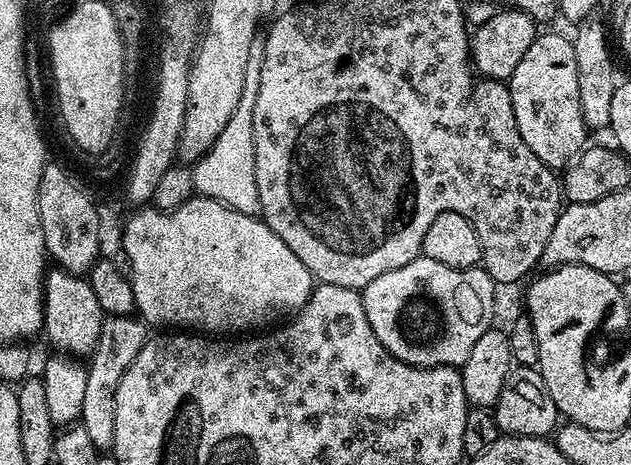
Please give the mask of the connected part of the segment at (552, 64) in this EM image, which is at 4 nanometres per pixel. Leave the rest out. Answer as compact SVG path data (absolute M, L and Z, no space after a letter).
M547 32L535 37L529 50L517 68L513 70L509 87L513 98L513 114L517 118L517 130L525 138L525 146L545 162L552 170L562 170L583 151L588 143L589 129L581 118L581 102L577 95L577 54L574 43L559 32Z

